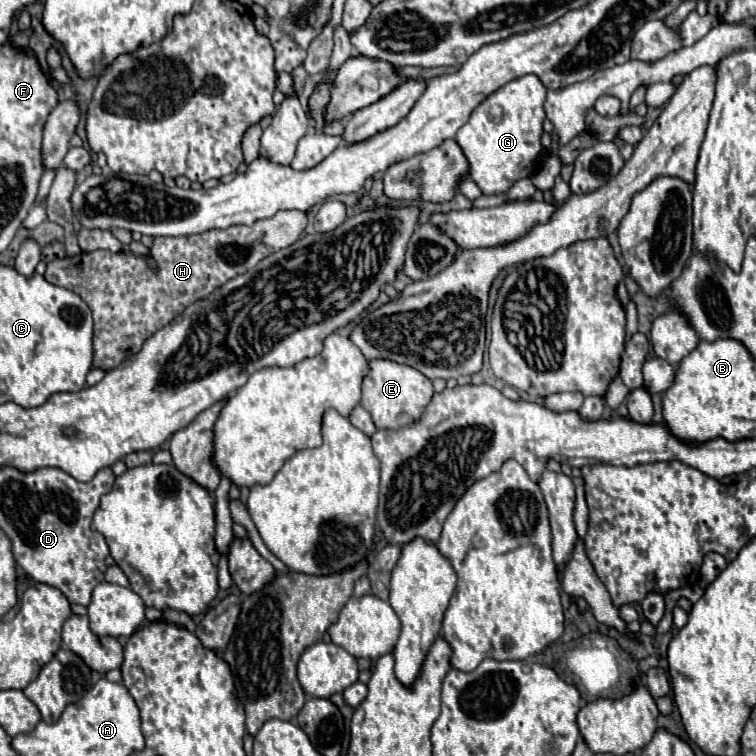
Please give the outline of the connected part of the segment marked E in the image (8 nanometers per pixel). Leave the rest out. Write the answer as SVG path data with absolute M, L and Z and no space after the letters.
M369 361L369 373L363 379L363 397L361 405L369 411L377 429L403 429L421 419L425 405L433 399L433 383L417 369L409 365L399 365L395 361Z

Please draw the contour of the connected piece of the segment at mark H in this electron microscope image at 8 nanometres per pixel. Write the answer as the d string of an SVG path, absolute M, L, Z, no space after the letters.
M279 211L269 219L255 221L251 227L233 225L187 237L157 237L151 247L153 257L159 261L157 273L147 267L143 257L135 257L133 253L93 251L71 259L65 257L51 261L45 279L77 293L89 305L95 319L93 365L109 371L125 361L125 357L139 353L149 335L169 325L169 321L179 317L187 305L205 299L229 279L253 269L271 253L299 241L305 227L305 211Z

